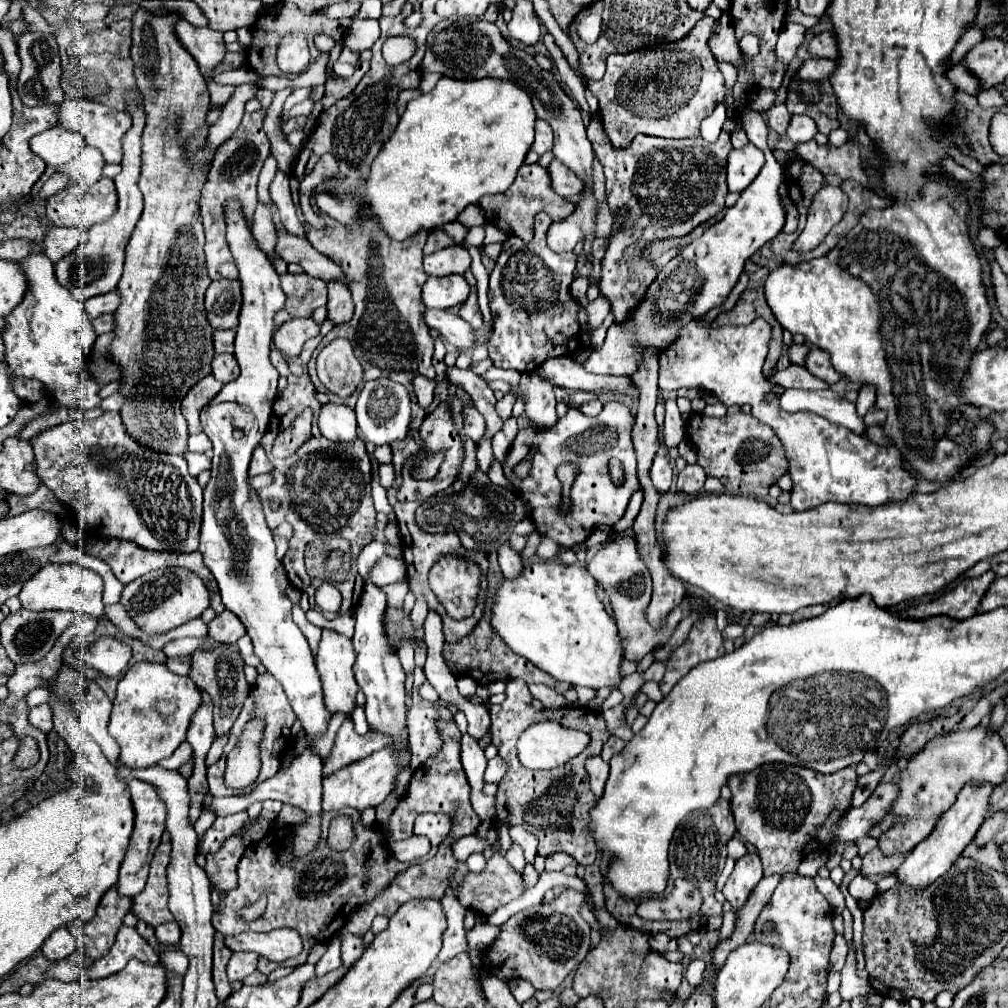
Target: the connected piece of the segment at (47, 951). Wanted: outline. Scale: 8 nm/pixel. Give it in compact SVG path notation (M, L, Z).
M67 927L55 929L41 947L41 955L47 957L49 961L59 961L73 951L75 951L75 941L73 941L73 935L69 933Z

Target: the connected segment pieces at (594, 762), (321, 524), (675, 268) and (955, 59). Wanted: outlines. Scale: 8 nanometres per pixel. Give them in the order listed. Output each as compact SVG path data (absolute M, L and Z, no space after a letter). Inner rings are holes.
M593 755L593 757L587 757L587 773L589 773L589 783L591 783L591 791L601 797L603 793L603 785L607 781L607 775L609 775L609 763L605 763L599 755Z
M281 417L271 419L271 429L267 431L267 437L263 439L263 447L273 463L273 477L275 483L271 487L259 489L259 497L263 499L263 511L267 517L267 523L271 527L281 525L287 521L293 527L293 537L289 541L289 551L283 557L283 565L287 569L289 581L305 591L309 595L309 603L317 607L315 603L315 591L323 583L323 579L311 579L305 571L303 563L303 549L313 539L323 537L343 537L351 541L351 551L363 551L367 543L371 543L377 535L377 521L375 521L375 507L371 499L371 459L365 451L365 445L361 439L355 443L335 443L325 439L319 433L317 419L313 417L313 439L309 439L305 445L299 447L299 451L287 459L275 459L271 453L273 437L279 433ZM279 499L279 509L271 507L271 501Z
M747 111L741 115L741 127L749 141L765 153L765 165L755 177L755 181L741 193L739 201L727 209L725 217L711 225L697 241L683 247L655 277L647 287L645 297L627 315L625 321L613 323L607 329L607 339L601 349L593 351L585 363L591 373L605 375L633 375L639 369L645 353L651 351L659 355L667 345L671 345L685 323L693 321L693 313L707 313L709 309L721 307L731 289L737 285L743 273L745 261L769 243L785 223L785 209L779 201L779 185L783 183L783 165L773 157L767 145L767 123L761 113Z
M978 27L970 28L959 40L951 54L951 66L961 63L966 54L985 38L984 29Z

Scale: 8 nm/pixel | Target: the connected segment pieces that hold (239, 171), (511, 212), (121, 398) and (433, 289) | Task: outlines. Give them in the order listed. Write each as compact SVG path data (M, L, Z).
M259 89L257 93L259 103L263 105L261 111L257 113L245 113L239 129L231 135L231 139L227 139L223 145L219 145L215 149L215 157L209 169L209 177L207 183L203 185L201 191L201 217L203 217L203 227L205 227L205 259L207 259L207 273L211 277L211 281L217 281L219 275L219 267L223 263L233 263L235 259L231 255L229 243L225 239L225 201L229 199L237 199L241 203L243 209L247 209L247 223L249 227L253 225L253 213L257 207L257 177L259 171L265 163L265 159L271 155L271 145L267 139L267 133L263 131L263 119L267 115L267 109L271 105L273 93L267 89Z
M537 163L535 165L521 165L513 185L505 193L483 197L479 201L479 205L485 211L485 217L489 223L499 227L507 235L521 237L523 241L533 237L533 217L539 211L545 211L551 219L563 219L571 213L571 207L573 207L573 203L569 199L563 199L563 197L555 195L555 191L551 191L547 169L543 169Z
M113 393L113 395L109 395L107 399L103 399L103 403L101 403L101 409L119 413L119 411L121 411L121 405L123 405L125 401L127 401L127 395L123 395L123 393Z
M463 275L447 277L429 277L423 285L423 303L427 309L449 309L463 305L471 293L471 285Z

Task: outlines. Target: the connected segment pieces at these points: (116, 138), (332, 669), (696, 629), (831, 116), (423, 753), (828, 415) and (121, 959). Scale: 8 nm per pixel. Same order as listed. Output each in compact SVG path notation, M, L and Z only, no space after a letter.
M65 99L65 103L59 105L59 107L61 107L61 111L59 111L59 125L61 127L81 133L85 143L91 145L91 147L97 147L103 153L107 163L121 165L121 161L123 161L121 139L133 125L129 113L115 111L107 105L101 105L101 103L95 103L95 101L89 101L89 99Z
M323 629L317 649L317 671L323 683L327 709L333 713L351 713L355 709L359 687L351 671L353 663L355 651L351 647L351 639L333 629Z
M705 617L703 621L697 621L689 633L689 639L673 653L667 663L667 673L659 683L663 695L667 695L675 687L675 683L683 675L687 675L689 669L703 661L721 657L723 653L723 637L721 631L715 627L715 617Z
M819 57L807 59L807 61L799 67L799 71L795 73L795 77L791 79L789 91L787 91L787 101L785 101L789 113L809 115L809 117L817 123L819 133L823 133L823 135L829 135L833 129L839 127L837 101L835 101L831 83L829 83L829 75L833 73L833 69L835 69L835 61L833 61L833 59L819 59Z
M415 667L415 683L413 683L413 707L407 713L407 729L409 729L409 747L411 747L411 767L417 769L427 759L441 751L443 739L437 729L437 709L433 705L423 705L423 697L419 695L419 687L427 681L423 667Z
M785 389L779 395L779 405L785 411L813 411L831 423L845 425L855 433L865 431L863 419L855 413L855 403L849 403L845 397L839 397L831 389L807 391L807 389Z
M123 925L117 933L117 939L115 939L111 951L103 959L93 961L93 965L87 969L85 977L87 979L109 977L109 975L121 971L129 959L139 959L145 965L159 963L155 949L137 933L137 929Z

